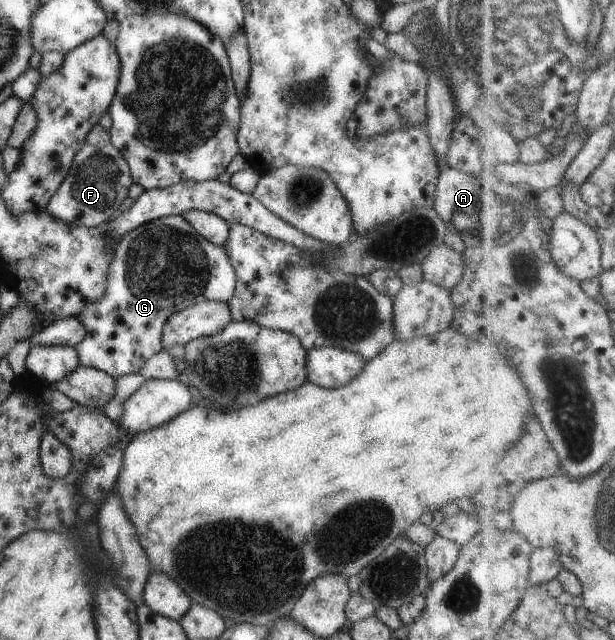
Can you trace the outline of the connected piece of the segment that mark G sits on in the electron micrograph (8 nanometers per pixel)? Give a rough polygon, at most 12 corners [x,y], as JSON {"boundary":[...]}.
{"boundary":[[180,214],[119,239],[76,317],[78,363],[114,379],[174,312],[226,304],[223,246]]}

